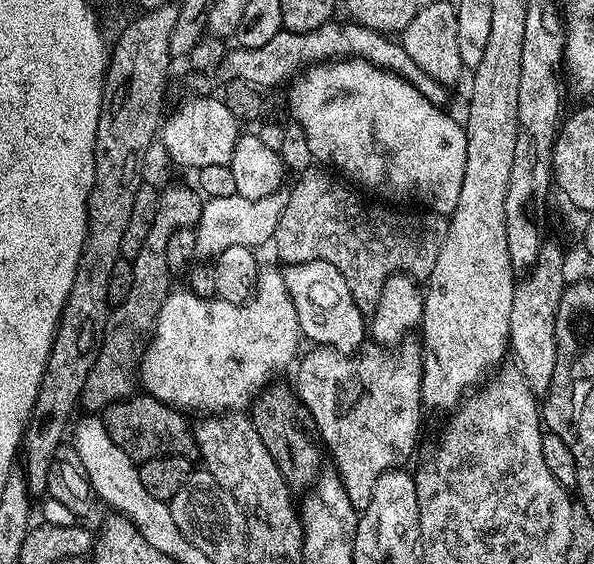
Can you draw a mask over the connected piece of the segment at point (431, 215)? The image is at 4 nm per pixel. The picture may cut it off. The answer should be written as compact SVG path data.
M288 192L288 201L282 210L282 218L276 227L274 237L274 245L276 244L276 252L284 259L285 265L301 264L302 262L314 262L321 260L322 262L330 262L330 266L334 266L342 274L342 278L346 278L346 286L350 286L350 294L354 294L354 302L362 310L375 309L378 298L382 294L382 286L386 286L386 282L391 276L403 274L413 278L427 278L432 272L434 262L438 258L438 250L442 250L442 242L448 233L448 220L439 212L431 210L425 211L425 216L407 216L404 212L395 212L395 207L385 206L383 203L376 204L372 200L363 200L357 196L295 196L293 192Z

